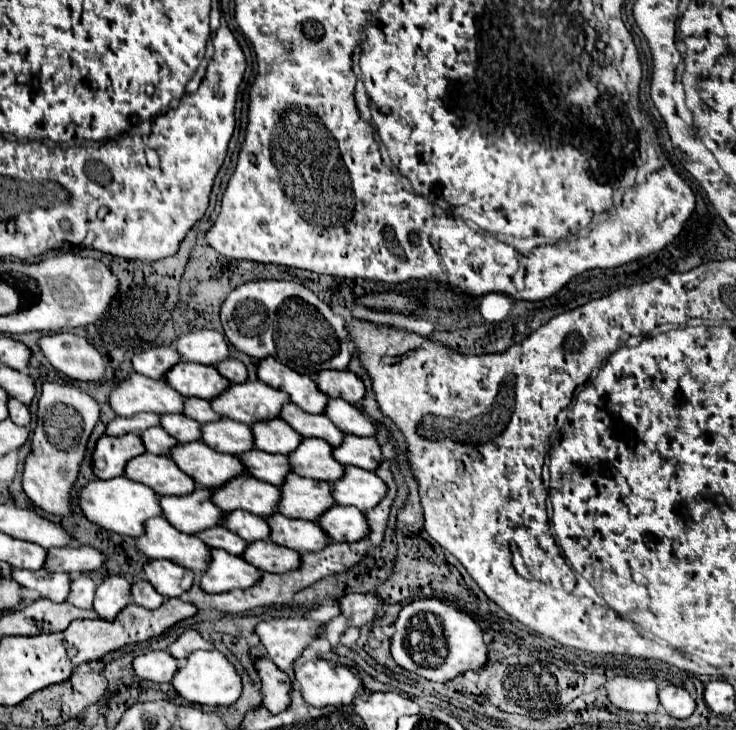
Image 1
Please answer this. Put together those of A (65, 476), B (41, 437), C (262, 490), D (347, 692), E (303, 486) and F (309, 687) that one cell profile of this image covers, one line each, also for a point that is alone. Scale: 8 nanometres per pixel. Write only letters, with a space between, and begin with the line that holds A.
A B
C
D F
E

